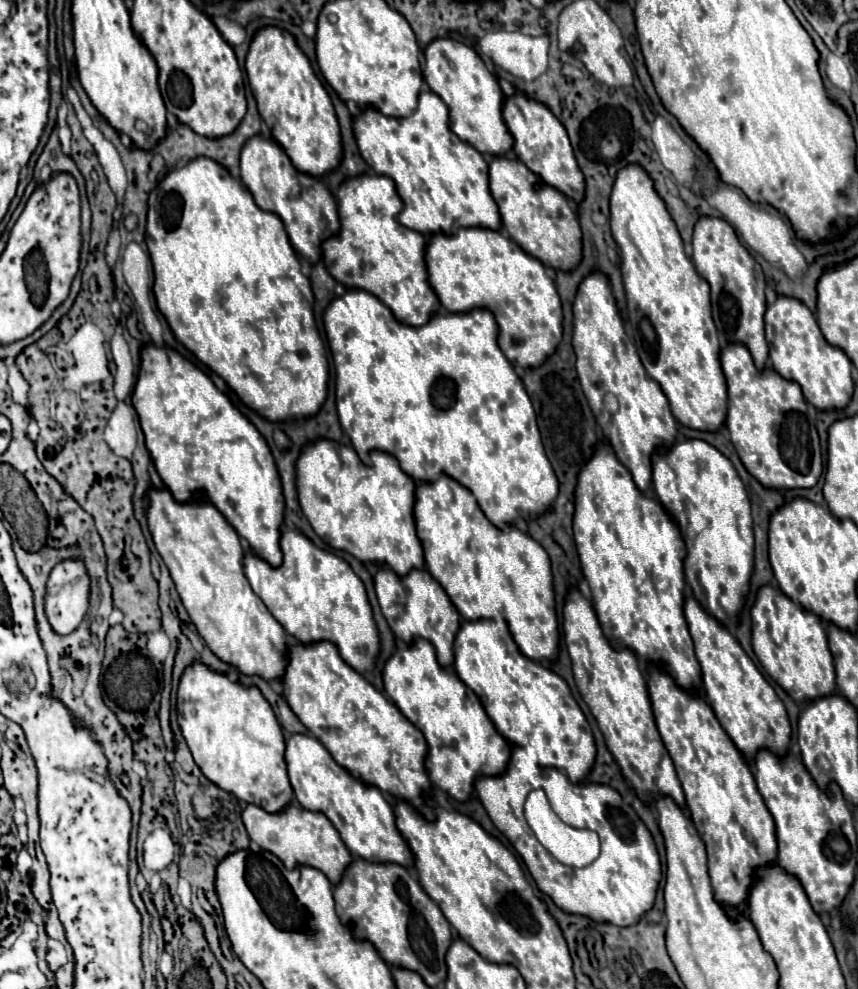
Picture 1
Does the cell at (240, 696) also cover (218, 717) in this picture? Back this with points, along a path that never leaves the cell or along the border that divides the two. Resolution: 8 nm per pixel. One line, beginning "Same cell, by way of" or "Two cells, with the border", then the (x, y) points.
Same cell, by way of (230, 708)

